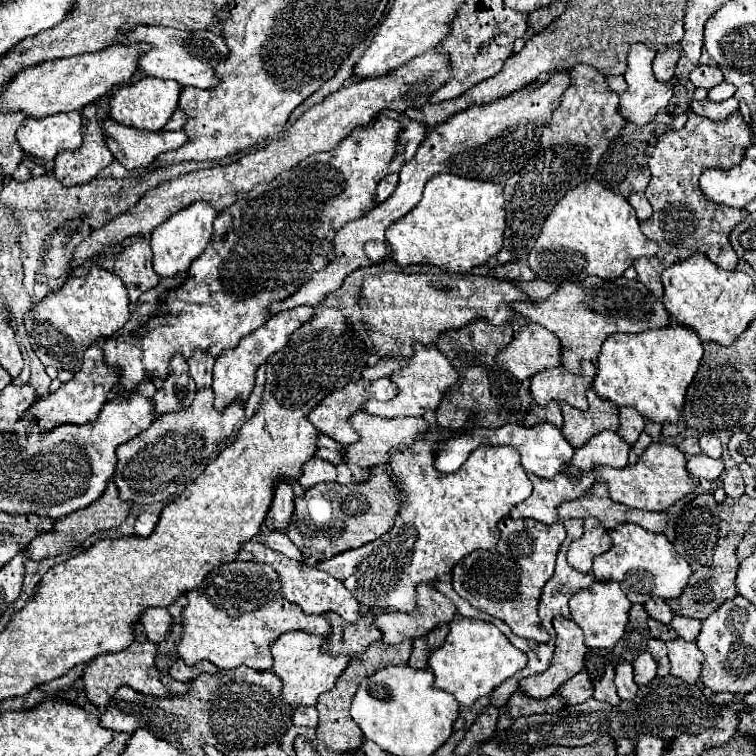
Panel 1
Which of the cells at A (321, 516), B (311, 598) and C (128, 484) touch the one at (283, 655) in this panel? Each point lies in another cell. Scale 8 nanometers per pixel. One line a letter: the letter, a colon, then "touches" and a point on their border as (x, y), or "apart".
A: apart
B: apart
C: apart

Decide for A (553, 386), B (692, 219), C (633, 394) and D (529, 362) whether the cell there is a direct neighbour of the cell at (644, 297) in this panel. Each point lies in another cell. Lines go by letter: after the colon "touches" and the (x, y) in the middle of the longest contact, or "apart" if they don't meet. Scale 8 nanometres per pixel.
A: touches (581, 367)
B: touches (648, 289)
C: touches (630, 333)
D: touches (552, 332)

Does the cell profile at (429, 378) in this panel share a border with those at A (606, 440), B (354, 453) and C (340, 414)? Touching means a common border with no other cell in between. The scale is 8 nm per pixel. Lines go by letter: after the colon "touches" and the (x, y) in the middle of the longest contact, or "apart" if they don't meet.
A: apart
B: touches (390, 418)
C: touches (387, 400)

